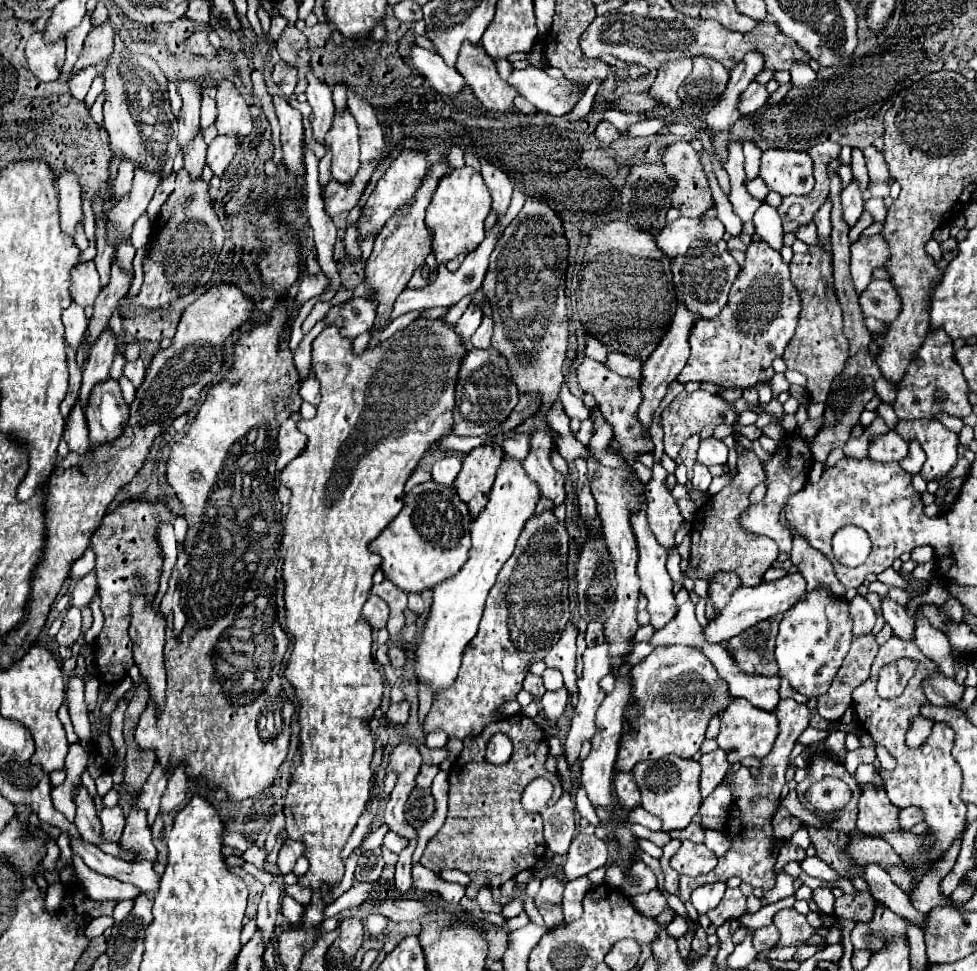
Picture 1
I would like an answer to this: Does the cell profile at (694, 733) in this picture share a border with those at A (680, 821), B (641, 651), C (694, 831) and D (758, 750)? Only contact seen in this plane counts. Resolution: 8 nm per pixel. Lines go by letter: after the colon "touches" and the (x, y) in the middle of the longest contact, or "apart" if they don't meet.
A: touches (662, 757)
B: touches (644, 658)
C: apart
D: touches (728, 706)

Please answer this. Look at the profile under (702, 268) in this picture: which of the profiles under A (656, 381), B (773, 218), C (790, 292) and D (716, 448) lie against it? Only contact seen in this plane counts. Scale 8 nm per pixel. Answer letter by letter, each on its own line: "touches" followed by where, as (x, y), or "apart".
A: touches (688, 310)
B: apart
C: touches (726, 300)
D: apart

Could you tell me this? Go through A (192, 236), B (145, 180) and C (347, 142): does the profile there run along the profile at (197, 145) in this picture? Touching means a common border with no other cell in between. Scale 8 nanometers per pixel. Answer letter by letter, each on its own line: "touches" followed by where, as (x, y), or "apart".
A: touches (190, 174)
B: apart
C: apart

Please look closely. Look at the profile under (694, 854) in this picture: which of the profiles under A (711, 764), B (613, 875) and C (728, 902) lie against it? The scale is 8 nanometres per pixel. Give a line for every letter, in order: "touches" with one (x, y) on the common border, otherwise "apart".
A: apart
B: apart
C: apart

